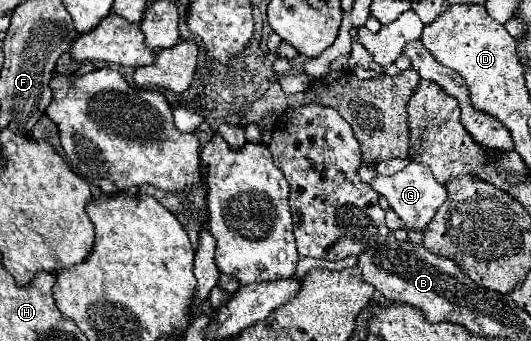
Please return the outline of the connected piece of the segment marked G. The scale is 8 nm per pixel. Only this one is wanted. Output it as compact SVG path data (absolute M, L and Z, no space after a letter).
M410 162L404 170L396 172L394 176L374 178L372 188L378 190L378 194L386 196L386 200L390 202L390 208L402 218L408 232L424 232L428 228L430 220L434 218L436 210L446 200L446 188L440 182L436 182L436 178L432 176L428 166L416 164L416 162Z

